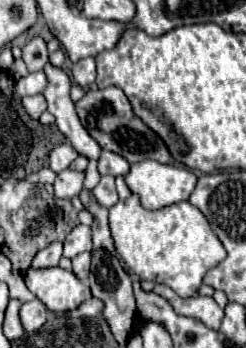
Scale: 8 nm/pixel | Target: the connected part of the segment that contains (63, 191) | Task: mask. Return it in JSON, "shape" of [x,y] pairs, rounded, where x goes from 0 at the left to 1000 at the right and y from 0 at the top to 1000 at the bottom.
{"shape":[[[260,486],[228,503],[220,566],[228,572],[293,572],[317,560],[317,549],[333,549],[333,526],[341,526],[341,497]]]}

